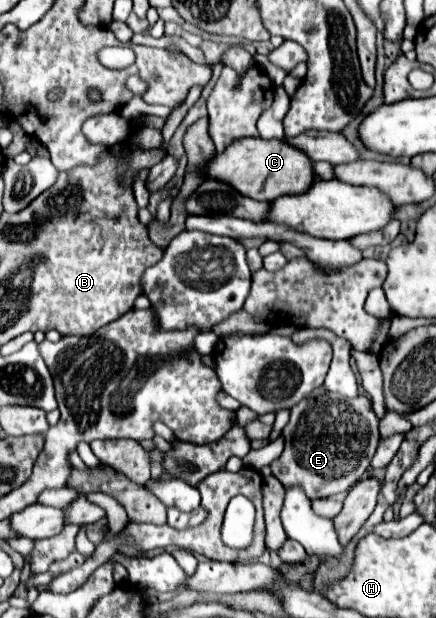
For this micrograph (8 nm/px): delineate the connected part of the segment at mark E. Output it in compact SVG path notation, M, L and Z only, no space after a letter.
M316 388L292 408L290 422L282 434L286 446L282 456L272 462L272 474L284 488L300 484L310 500L348 492L368 470L380 440L378 418L366 396L350 400L324 388Z

